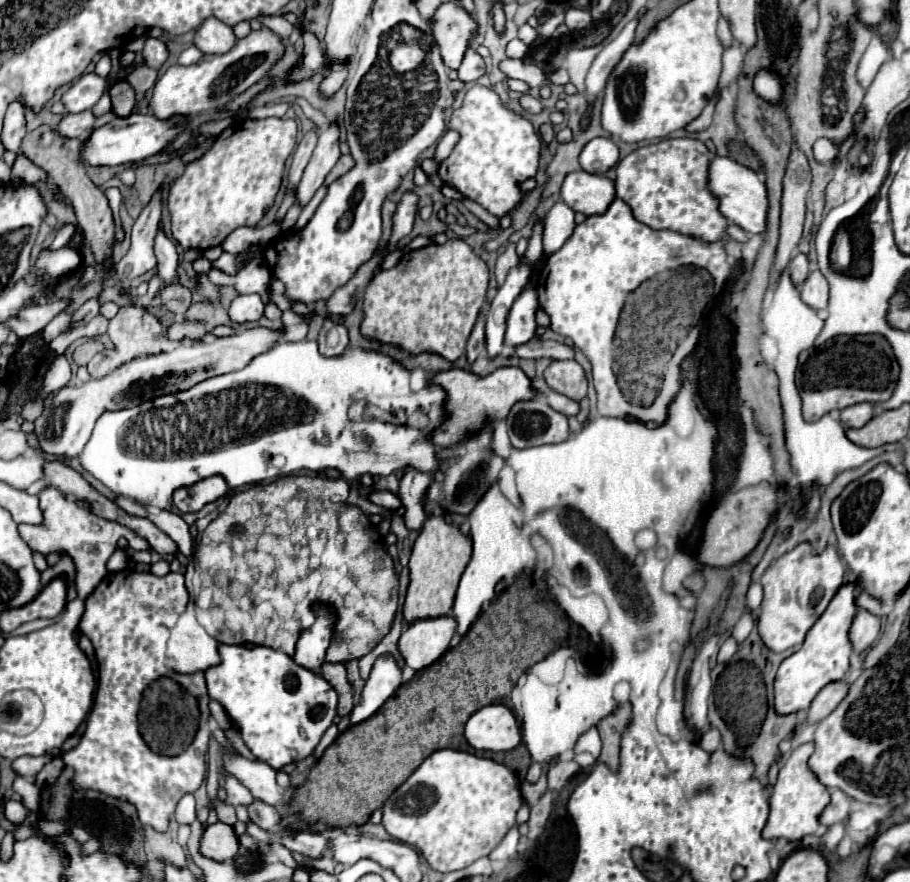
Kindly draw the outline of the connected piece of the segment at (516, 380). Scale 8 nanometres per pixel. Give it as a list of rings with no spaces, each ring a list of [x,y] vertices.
[[[502,367],[502,369],[496,369],[494,373],[490,373],[488,377],[478,377],[478,375],[474,375],[470,371],[462,371],[462,369],[450,369],[450,371],[440,371],[440,373],[430,375],[428,385],[440,385],[442,391],[446,393],[446,397],[444,397],[444,423],[430,431],[430,441],[436,447],[448,447],[448,445],[462,441],[470,431],[478,431],[478,427],[482,427],[482,423],[486,423],[488,419],[504,419],[516,401],[532,399],[536,395],[534,391],[530,391],[530,379],[518,367]]]

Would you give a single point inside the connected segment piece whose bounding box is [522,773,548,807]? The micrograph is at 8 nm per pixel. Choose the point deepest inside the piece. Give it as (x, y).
(532, 792)

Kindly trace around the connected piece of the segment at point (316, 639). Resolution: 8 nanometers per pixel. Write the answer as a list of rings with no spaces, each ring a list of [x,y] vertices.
[[[316,605],[314,615],[316,615],[314,625],[306,627],[306,631],[302,631],[296,643],[294,661],[310,669],[312,673],[320,673],[326,649],[330,645],[330,637],[334,631],[334,613],[324,605]]]

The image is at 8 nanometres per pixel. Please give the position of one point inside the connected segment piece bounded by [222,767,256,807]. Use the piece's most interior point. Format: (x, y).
(237, 794)

